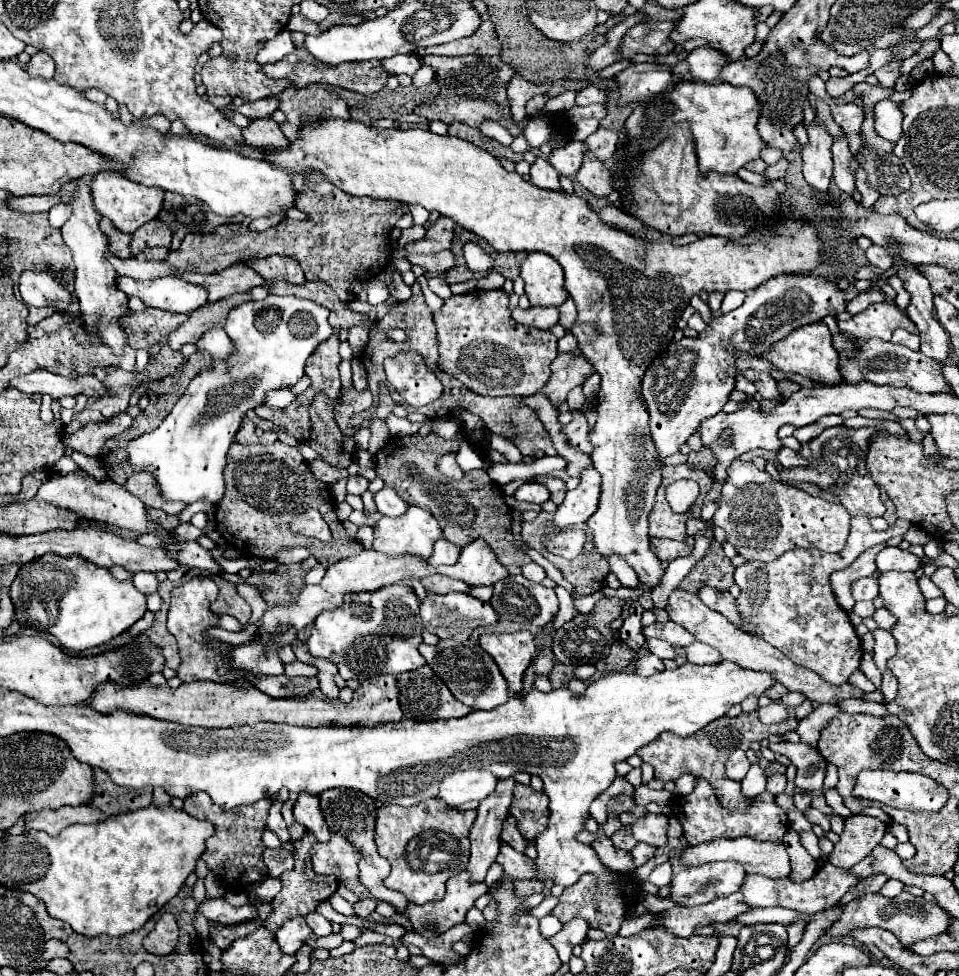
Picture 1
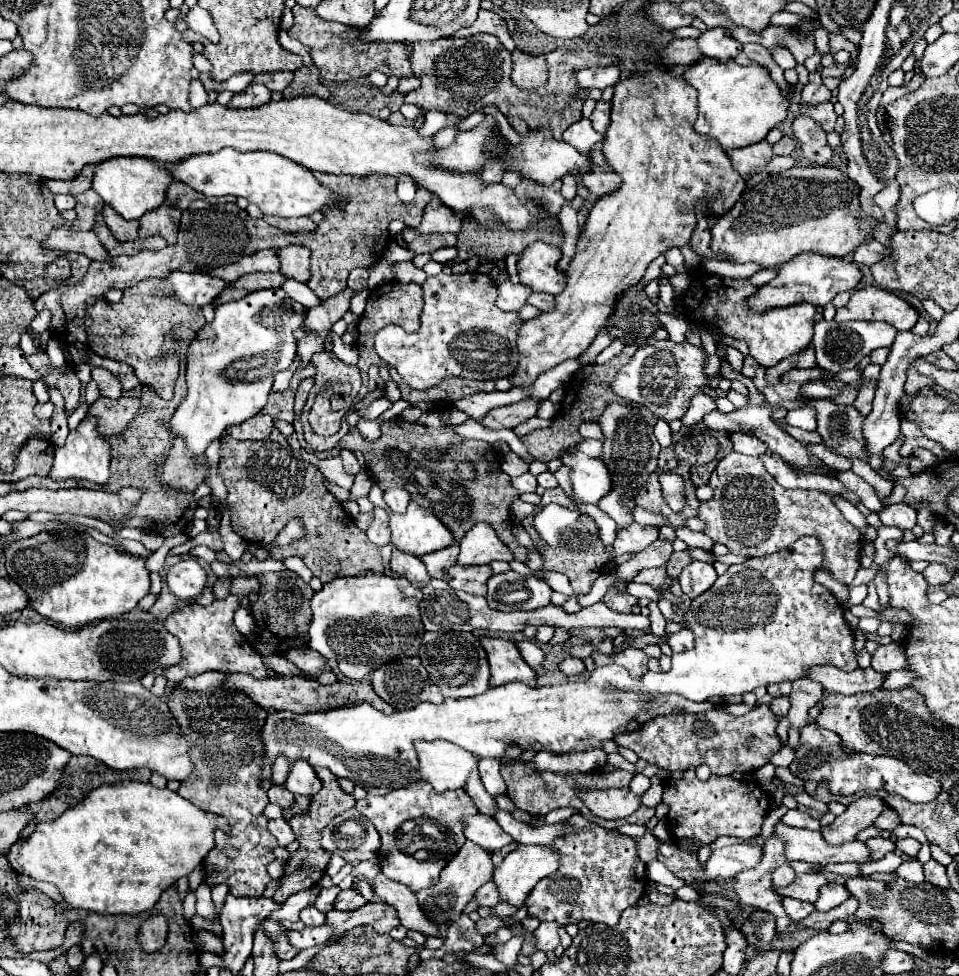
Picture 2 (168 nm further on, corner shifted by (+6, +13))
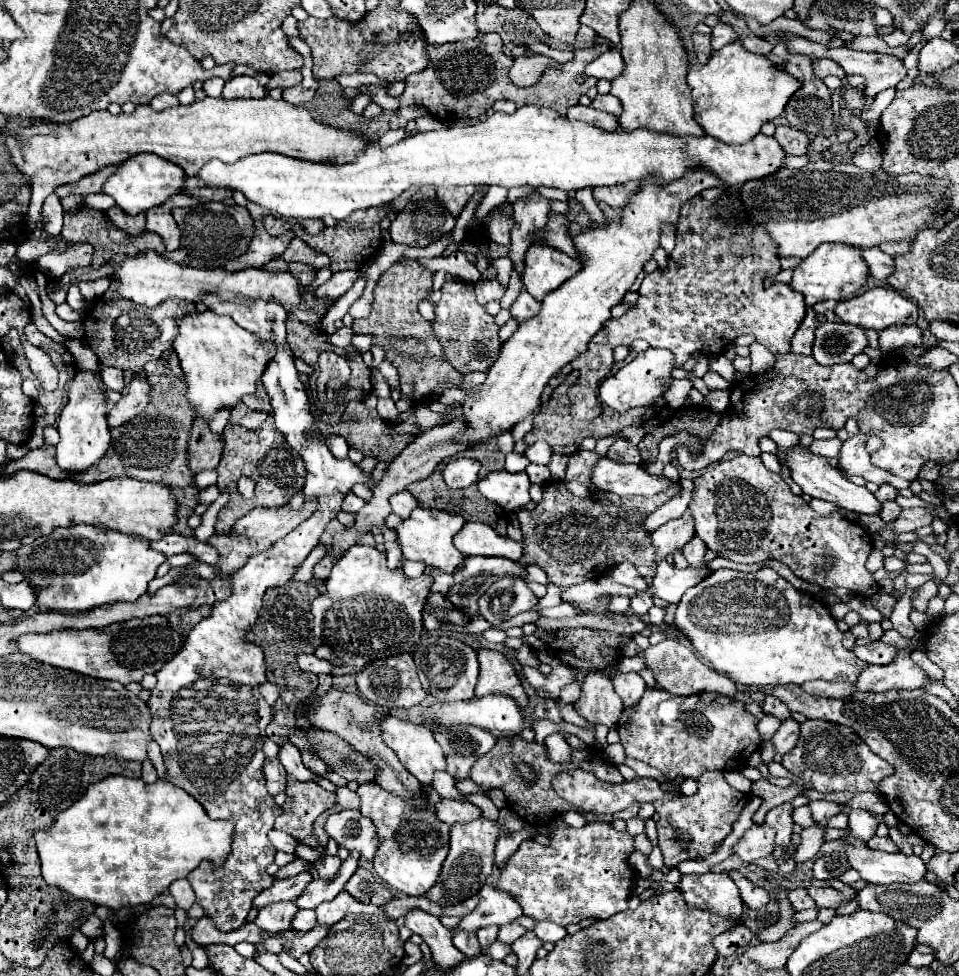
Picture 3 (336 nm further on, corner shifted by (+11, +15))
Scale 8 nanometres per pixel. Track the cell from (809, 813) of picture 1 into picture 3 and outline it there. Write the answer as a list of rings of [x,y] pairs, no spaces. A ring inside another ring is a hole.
[[[808,806],[795,808],[792,818],[794,822],[796,822],[796,824],[800,824],[802,828],[808,828],[808,826],[812,826],[812,824],[814,824],[814,820],[812,820],[812,812],[810,812],[810,808],[808,808]]]

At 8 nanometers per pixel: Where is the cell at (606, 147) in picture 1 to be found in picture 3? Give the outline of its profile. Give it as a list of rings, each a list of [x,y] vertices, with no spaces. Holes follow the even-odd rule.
[[[598,94],[594,100],[592,100],[592,106],[596,108],[596,110],[604,110],[604,112],[610,112],[610,114],[614,114],[614,116],[620,116],[622,114],[622,104],[620,104],[620,100],[616,98],[616,96],[612,96],[612,94]]]

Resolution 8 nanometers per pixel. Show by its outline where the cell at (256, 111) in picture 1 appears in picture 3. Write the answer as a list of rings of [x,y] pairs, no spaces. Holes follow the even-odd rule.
[[[288,70],[288,72],[278,72],[274,76],[270,76],[268,88],[292,88],[298,86],[302,82],[302,74],[300,70]]]

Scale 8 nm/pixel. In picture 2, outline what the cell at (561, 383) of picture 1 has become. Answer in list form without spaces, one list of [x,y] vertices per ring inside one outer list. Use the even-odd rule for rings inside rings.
[[[525,398],[511,406],[495,408],[481,420],[481,424],[487,428],[515,428],[517,424],[535,416],[541,402],[543,400],[539,400],[539,398]]]

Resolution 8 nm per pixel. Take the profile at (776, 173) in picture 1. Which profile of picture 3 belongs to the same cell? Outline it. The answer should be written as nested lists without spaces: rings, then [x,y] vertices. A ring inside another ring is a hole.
[[[776,126],[774,138],[782,144],[782,148],[786,150],[788,156],[802,156],[808,152],[808,146],[810,146],[808,134],[800,132],[792,126]]]

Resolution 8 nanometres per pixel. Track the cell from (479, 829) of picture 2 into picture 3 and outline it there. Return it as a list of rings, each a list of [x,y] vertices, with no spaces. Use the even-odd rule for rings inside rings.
[[[442,798],[436,804],[436,816],[438,816],[438,820],[442,820],[446,824],[454,824],[454,822],[470,822],[470,820],[482,816],[482,812],[480,812],[480,808],[476,808],[474,804],[470,804],[466,800]]]

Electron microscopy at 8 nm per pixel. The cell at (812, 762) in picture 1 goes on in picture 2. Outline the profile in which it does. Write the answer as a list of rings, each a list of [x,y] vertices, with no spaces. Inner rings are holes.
[[[807,724],[801,728],[799,748],[795,752],[795,760],[791,762],[789,770],[801,780],[829,780],[829,790],[833,794],[855,794],[865,790],[887,790],[899,794],[909,802],[931,802],[941,792],[941,782],[915,772],[909,764],[899,758],[891,756],[873,756],[873,754],[859,754],[847,752],[841,748],[839,738],[835,732],[829,732],[817,724]]]

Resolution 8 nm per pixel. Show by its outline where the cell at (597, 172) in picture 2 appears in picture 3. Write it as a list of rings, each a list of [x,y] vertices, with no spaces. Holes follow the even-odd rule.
[[[630,182],[624,186],[602,186],[602,188],[594,188],[594,198],[610,204],[612,208],[624,208],[630,200],[632,194],[638,192],[638,184]]]

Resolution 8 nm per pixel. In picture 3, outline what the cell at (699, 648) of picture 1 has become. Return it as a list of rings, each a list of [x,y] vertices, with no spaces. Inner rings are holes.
[[[666,638],[666,640],[658,642],[656,646],[646,648],[644,650],[644,666],[654,672],[658,688],[662,688],[670,694],[690,696],[690,694],[706,690],[706,692],[718,692],[718,694],[724,694],[724,696],[734,696],[738,692],[730,678],[726,678],[722,674],[716,674],[708,666],[702,666],[702,662],[688,648],[678,644],[678,640],[674,640],[674,638]]]

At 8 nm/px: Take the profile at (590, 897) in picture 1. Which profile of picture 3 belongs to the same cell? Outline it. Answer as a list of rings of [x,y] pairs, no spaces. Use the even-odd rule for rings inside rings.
[[[592,822],[584,828],[560,826],[550,838],[550,846],[526,840],[514,854],[514,862],[506,862],[496,888],[510,894],[534,920],[550,920],[560,926],[578,924],[584,918],[606,920],[628,908],[628,898],[636,880],[636,872],[628,864],[634,838],[618,832],[606,822]]]

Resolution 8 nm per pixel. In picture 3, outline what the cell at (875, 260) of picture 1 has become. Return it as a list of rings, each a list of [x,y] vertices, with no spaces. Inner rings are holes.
[[[866,248],[862,254],[870,268],[870,276],[878,280],[886,280],[894,272],[894,260],[888,254],[880,252],[878,248]]]

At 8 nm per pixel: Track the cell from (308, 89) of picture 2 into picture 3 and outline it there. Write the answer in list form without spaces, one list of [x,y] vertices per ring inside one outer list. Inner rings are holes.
[[[294,86],[294,88],[284,90],[284,100],[290,104],[306,104],[312,98],[314,98],[314,90],[306,90],[302,86]]]

